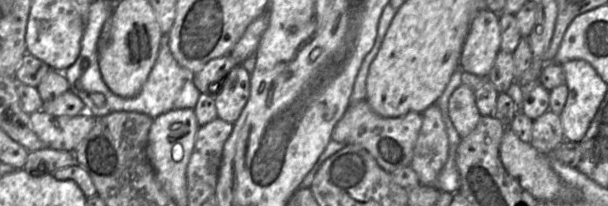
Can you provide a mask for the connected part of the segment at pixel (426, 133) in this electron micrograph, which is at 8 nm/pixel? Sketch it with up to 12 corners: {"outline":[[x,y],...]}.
{"outline":[[436,103],[423,123],[410,167],[434,187],[448,158],[449,139]]}

